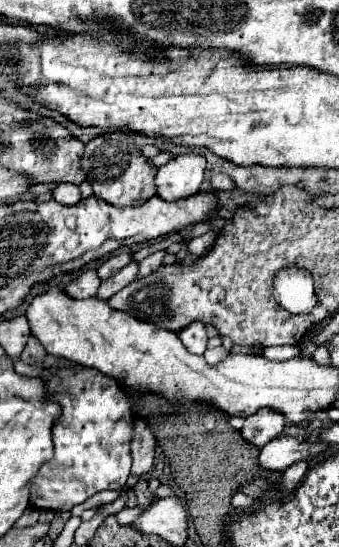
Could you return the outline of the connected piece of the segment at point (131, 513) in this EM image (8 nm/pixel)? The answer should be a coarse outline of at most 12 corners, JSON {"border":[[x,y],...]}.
{"border":[[146,506],[124,508],[116,514],[118,522],[130,524]]}

